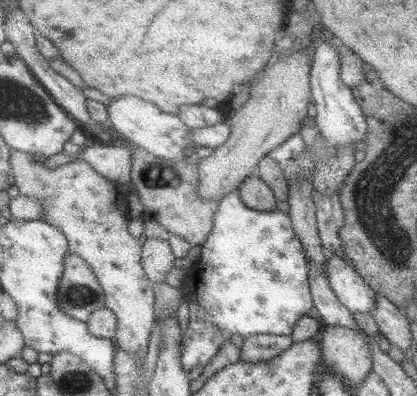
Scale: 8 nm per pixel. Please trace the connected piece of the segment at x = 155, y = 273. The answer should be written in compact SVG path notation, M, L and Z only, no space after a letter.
M147 238L142 245L141 257L145 275L152 283L165 282L167 273L175 270L174 264L177 263L169 242L159 238Z

